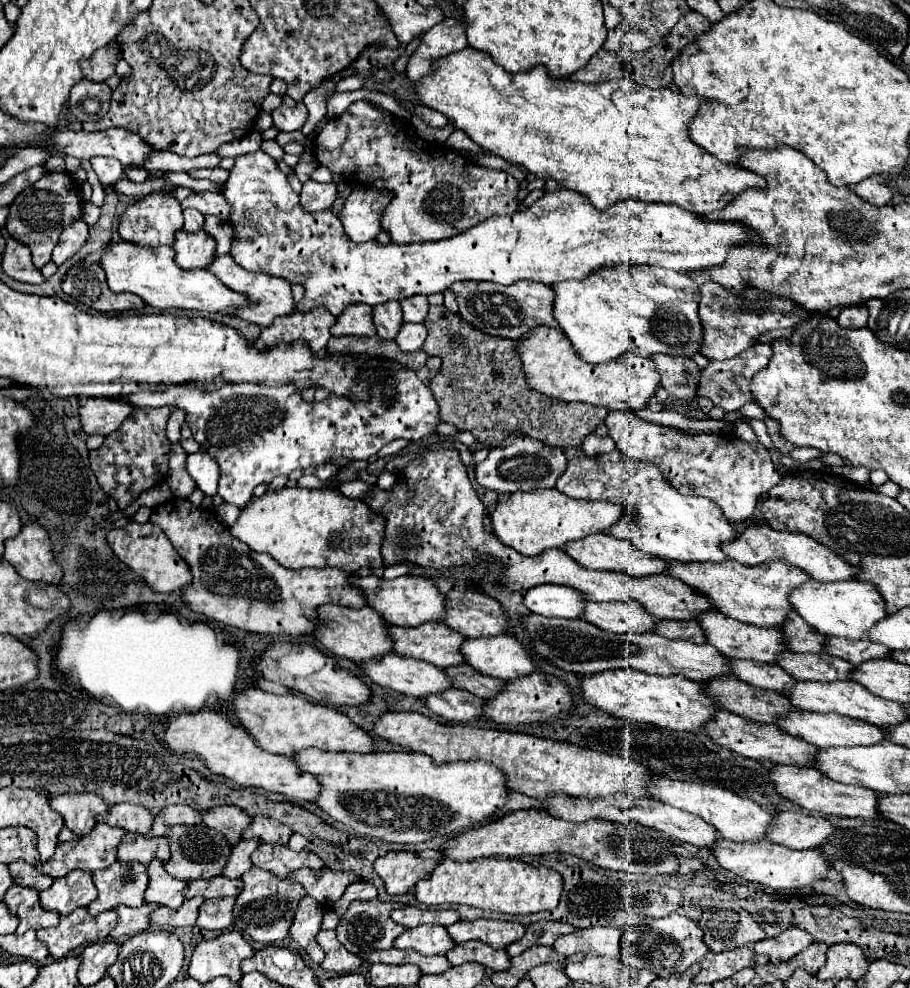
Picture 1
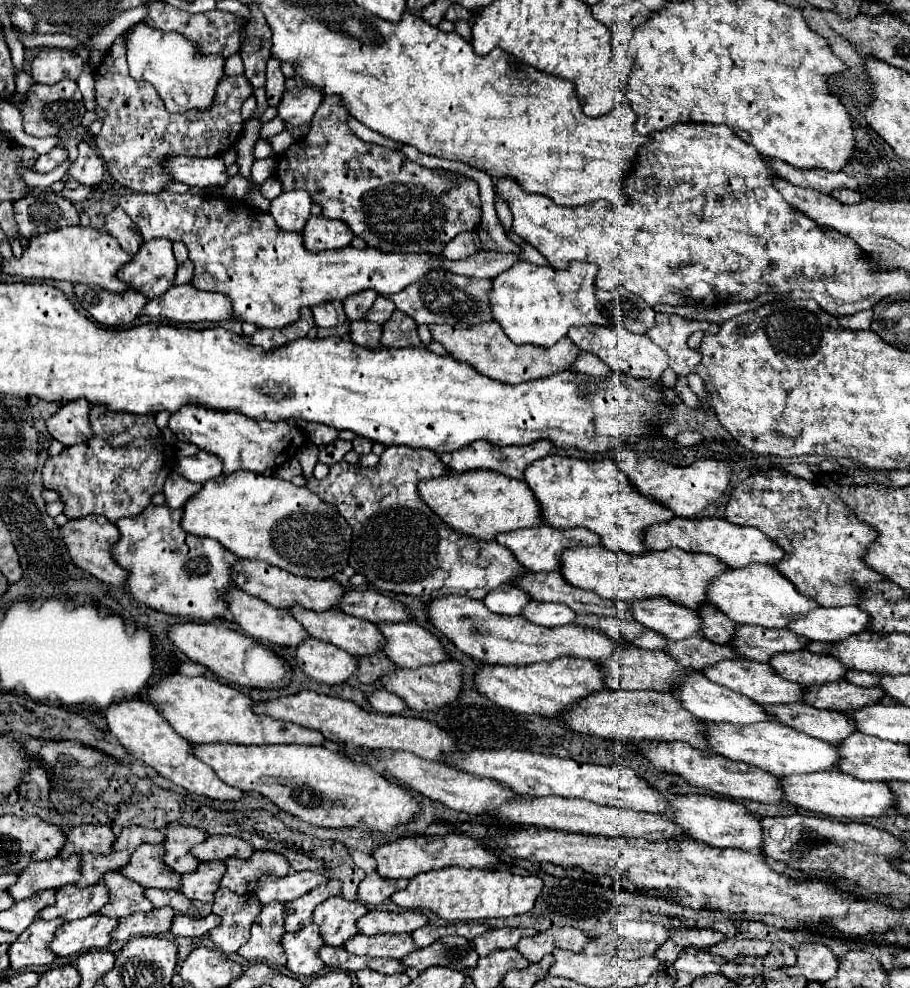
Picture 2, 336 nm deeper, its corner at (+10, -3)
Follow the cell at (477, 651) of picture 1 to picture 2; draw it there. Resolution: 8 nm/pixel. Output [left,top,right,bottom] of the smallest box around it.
[379,621,449,667]

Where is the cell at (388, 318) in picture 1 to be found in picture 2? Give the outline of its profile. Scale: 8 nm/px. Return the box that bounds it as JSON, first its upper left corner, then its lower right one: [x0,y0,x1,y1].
[343,289,377,321]

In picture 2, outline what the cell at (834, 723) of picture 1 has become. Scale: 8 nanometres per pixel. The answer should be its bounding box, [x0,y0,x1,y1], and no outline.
[673,671,775,725]

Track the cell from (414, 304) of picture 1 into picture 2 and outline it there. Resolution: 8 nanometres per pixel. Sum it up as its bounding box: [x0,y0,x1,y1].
[367,297,395,323]

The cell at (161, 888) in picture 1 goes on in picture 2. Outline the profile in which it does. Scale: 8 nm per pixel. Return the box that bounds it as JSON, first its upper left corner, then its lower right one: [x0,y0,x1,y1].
[99,871,153,917]

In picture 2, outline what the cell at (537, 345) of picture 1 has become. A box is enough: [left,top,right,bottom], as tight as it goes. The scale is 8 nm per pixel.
[429,323,579,383]

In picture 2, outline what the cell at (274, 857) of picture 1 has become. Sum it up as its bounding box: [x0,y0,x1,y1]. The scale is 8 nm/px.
[221,851,291,893]

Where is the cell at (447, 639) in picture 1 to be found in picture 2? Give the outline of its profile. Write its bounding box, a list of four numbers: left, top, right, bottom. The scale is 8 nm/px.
[289,607,385,655]

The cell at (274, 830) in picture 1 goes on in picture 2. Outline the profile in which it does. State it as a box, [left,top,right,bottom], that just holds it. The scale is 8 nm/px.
[193,835,255,861]

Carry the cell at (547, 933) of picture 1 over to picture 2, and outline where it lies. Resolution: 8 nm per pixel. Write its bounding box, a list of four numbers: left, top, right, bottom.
[473,929,537,957]

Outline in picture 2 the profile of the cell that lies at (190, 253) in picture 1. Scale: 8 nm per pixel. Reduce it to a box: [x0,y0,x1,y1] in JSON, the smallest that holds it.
[117,239,177,299]

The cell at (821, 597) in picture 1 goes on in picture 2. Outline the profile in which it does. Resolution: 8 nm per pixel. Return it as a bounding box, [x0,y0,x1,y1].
[707,565,817,629]

